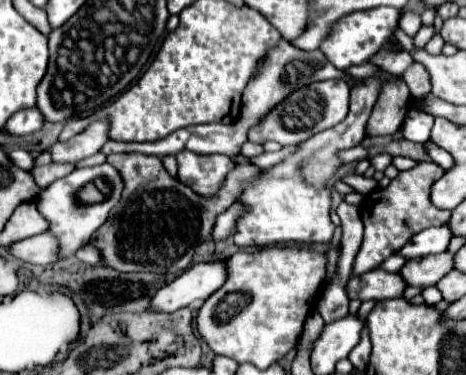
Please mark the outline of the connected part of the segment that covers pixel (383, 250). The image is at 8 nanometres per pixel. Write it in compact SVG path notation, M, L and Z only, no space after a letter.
M420 162L416 168L400 172L396 180L390 182L384 190L374 190L368 196L364 196L360 204L360 214L364 220L364 242L360 252L354 260L352 274L364 274L370 270L376 270L388 256L398 252L414 234L418 234L424 228L440 226L450 220L448 210L436 210L428 198L428 190L432 182L436 182L444 170L438 164Z

